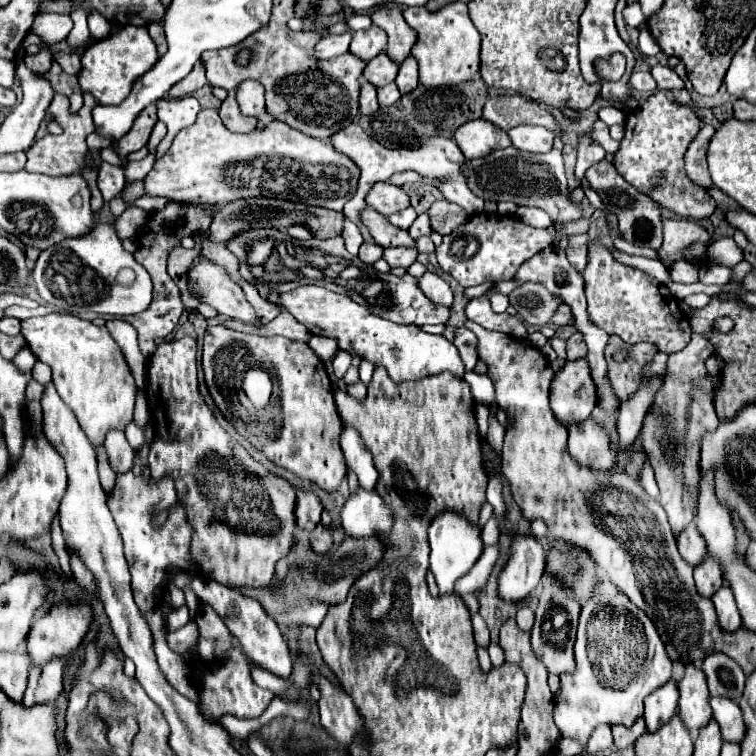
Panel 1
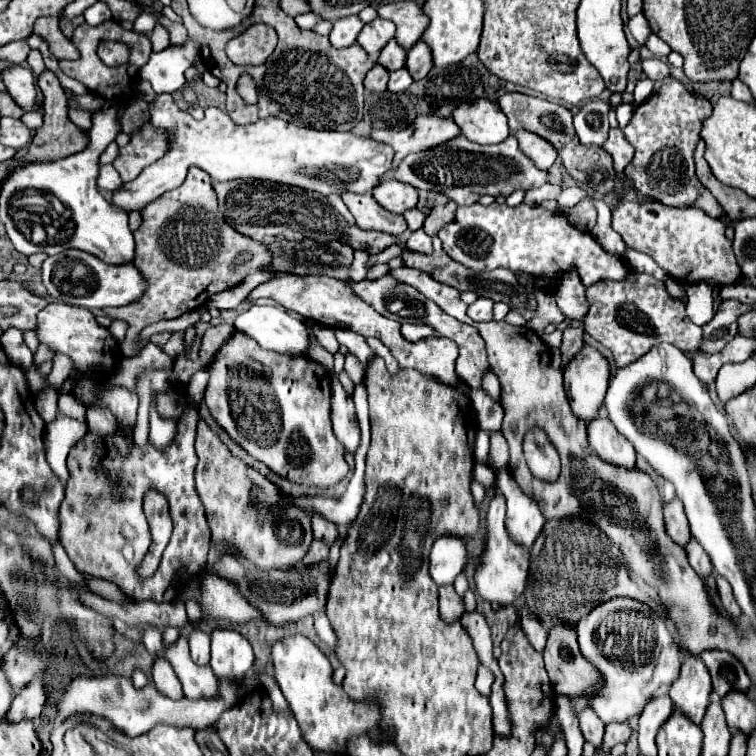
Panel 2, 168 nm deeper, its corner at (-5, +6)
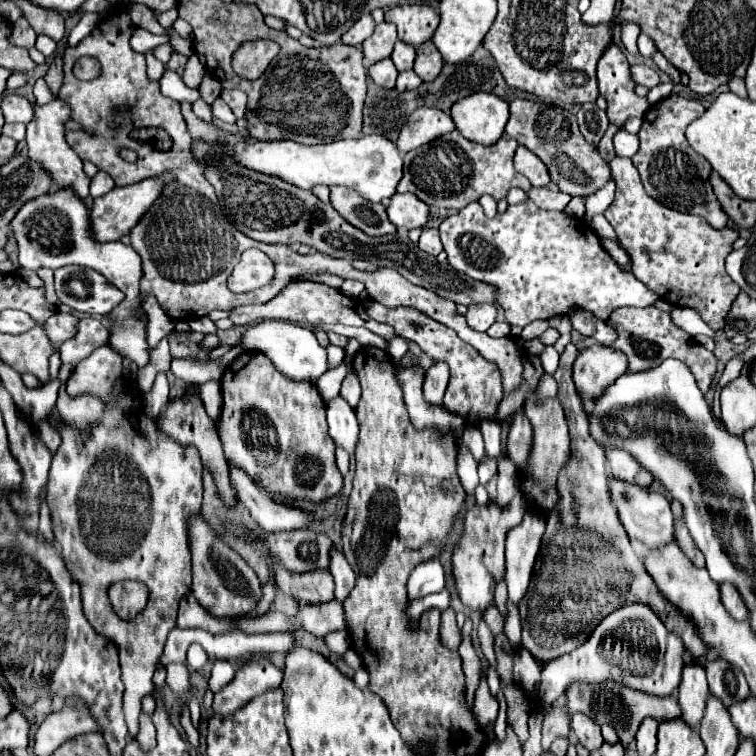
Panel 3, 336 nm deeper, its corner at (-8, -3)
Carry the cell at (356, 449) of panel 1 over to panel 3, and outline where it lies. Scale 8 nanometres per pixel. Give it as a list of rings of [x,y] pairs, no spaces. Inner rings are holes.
[[[331,399],[327,403],[327,423],[329,423],[329,435],[333,437],[337,447],[343,447],[347,453],[353,455],[359,439],[359,423],[355,409],[343,399]]]

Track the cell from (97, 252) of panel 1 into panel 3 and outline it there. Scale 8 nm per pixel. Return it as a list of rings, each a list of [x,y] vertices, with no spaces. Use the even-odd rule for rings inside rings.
[[[81,265],[59,267],[55,271],[55,291],[57,291],[57,297],[61,303],[69,305],[71,309],[75,309],[79,313],[89,313],[89,315],[107,315],[125,299],[125,293],[121,289],[113,287],[101,273],[97,273],[89,267],[81,267]]]

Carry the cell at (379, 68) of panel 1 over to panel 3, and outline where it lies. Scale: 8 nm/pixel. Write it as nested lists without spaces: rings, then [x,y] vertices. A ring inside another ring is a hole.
[[[397,41],[395,43],[395,49],[391,53],[391,59],[397,67],[397,71],[407,71],[407,69],[413,69],[413,61],[415,61],[415,47],[403,43],[403,41]]]

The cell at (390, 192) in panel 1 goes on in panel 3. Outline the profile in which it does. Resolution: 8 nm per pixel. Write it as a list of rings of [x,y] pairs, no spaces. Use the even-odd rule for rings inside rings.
[[[395,193],[387,203],[387,215],[397,229],[409,231],[415,227],[423,227],[427,223],[429,207],[423,201],[419,201],[415,195]]]

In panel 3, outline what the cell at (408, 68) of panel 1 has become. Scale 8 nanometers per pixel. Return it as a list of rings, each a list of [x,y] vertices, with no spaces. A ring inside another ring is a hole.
[[[425,41],[423,45],[417,47],[417,59],[413,71],[423,79],[423,81],[433,81],[439,71],[443,69],[443,59],[433,41]]]

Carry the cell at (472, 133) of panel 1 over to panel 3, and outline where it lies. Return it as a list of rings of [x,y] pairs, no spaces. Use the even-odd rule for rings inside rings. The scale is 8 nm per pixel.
[[[475,93],[455,103],[451,107],[451,117],[465,139],[491,147],[503,135],[509,119],[509,105],[491,93]]]

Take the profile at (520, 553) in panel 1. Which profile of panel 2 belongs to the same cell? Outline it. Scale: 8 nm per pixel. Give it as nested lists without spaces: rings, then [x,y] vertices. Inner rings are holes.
[[[496,494],[488,506],[488,514],[486,514],[486,542],[484,542],[484,550],[478,556],[478,566],[476,566],[476,590],[478,594],[488,600],[488,602],[500,602],[502,606],[510,606],[514,602],[514,598],[520,598],[524,588],[526,588],[526,578],[528,578],[528,550],[522,550],[518,546],[514,546],[510,542],[510,538],[506,538],[506,528],[504,528],[504,518],[506,518],[506,500],[502,498],[502,494]]]

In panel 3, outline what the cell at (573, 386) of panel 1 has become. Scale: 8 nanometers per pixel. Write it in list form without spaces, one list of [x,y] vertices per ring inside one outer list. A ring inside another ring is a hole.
[[[593,345],[581,351],[573,365],[573,381],[583,401],[583,409],[589,413],[593,399],[601,397],[601,391],[619,379],[627,371],[627,359],[623,353],[605,347]]]

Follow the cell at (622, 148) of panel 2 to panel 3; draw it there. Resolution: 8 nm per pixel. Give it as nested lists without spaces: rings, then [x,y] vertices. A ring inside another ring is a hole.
[[[617,155],[609,165],[617,189],[613,203],[605,211],[605,219],[613,225],[621,245],[629,251],[633,275],[665,301],[695,309],[713,331],[723,329],[725,315],[739,295],[739,285],[725,271],[725,257],[739,237],[737,231],[731,227],[713,229],[703,217],[667,209],[651,199],[629,157]]]

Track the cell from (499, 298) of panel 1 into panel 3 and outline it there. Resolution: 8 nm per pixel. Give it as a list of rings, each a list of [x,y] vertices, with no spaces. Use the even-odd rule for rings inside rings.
[[[495,321],[495,323],[487,329],[487,333],[489,333],[491,337],[505,337],[505,335],[509,335],[509,331],[511,331],[511,325],[509,325],[507,321]]]

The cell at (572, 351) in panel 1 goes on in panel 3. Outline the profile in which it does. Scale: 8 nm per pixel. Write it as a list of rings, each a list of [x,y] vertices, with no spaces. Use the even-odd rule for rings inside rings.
[[[569,343],[561,353],[559,369],[555,371],[555,379],[559,383],[557,397],[569,421],[571,459],[563,467],[561,477],[557,481],[561,503],[547,517],[547,531],[543,535],[541,551],[533,571],[535,585],[527,589],[527,595],[519,605],[523,625],[523,647],[527,647],[531,655],[541,663],[553,659],[563,653],[565,639],[569,639],[571,635],[581,635],[581,639],[589,637],[591,631],[601,623],[601,619],[623,607],[627,601],[629,605],[649,605],[665,623],[665,627],[681,637],[689,653],[703,655],[707,651],[707,645],[703,645],[699,637],[695,637],[691,621],[673,605],[669,605],[669,611],[665,611],[665,597],[661,595],[653,579],[647,575],[639,557],[633,553],[629,537],[621,527],[621,521],[617,519],[615,507],[611,505],[605,451],[589,435],[589,415],[583,411],[581,399],[571,379],[573,361],[577,355],[577,347]],[[651,589],[653,599],[641,599]]]

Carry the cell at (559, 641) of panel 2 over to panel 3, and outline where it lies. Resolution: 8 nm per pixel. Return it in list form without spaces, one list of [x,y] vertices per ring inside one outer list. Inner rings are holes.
[[[573,683],[573,687],[567,687],[565,697],[567,697],[567,707],[569,707],[571,715],[585,713],[595,723],[613,725],[619,731],[619,735],[621,735],[619,739],[621,739],[621,743],[625,747],[635,739],[637,727],[645,717],[655,717],[659,721],[661,719],[681,717],[681,709],[679,709],[677,699],[673,695],[669,695],[669,697],[653,697],[653,695],[623,687],[619,683],[607,683],[607,687],[601,685],[601,683]]]

